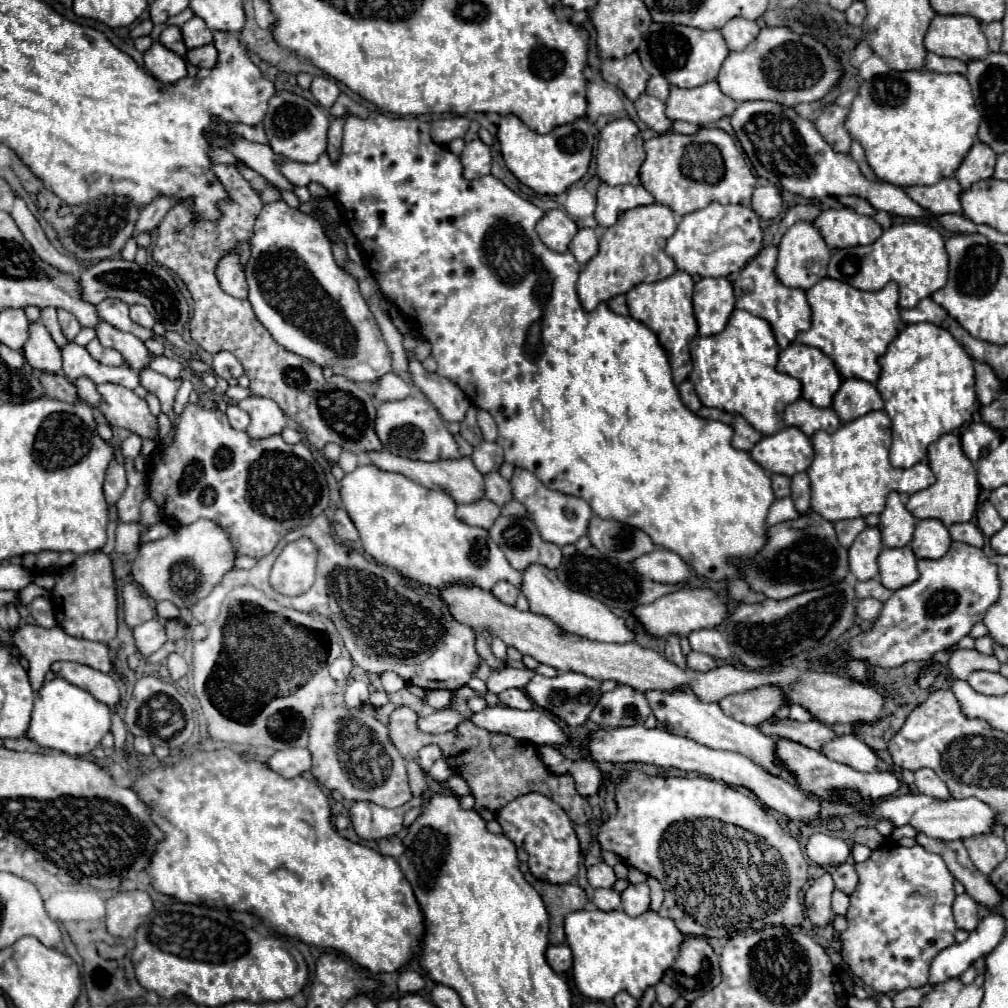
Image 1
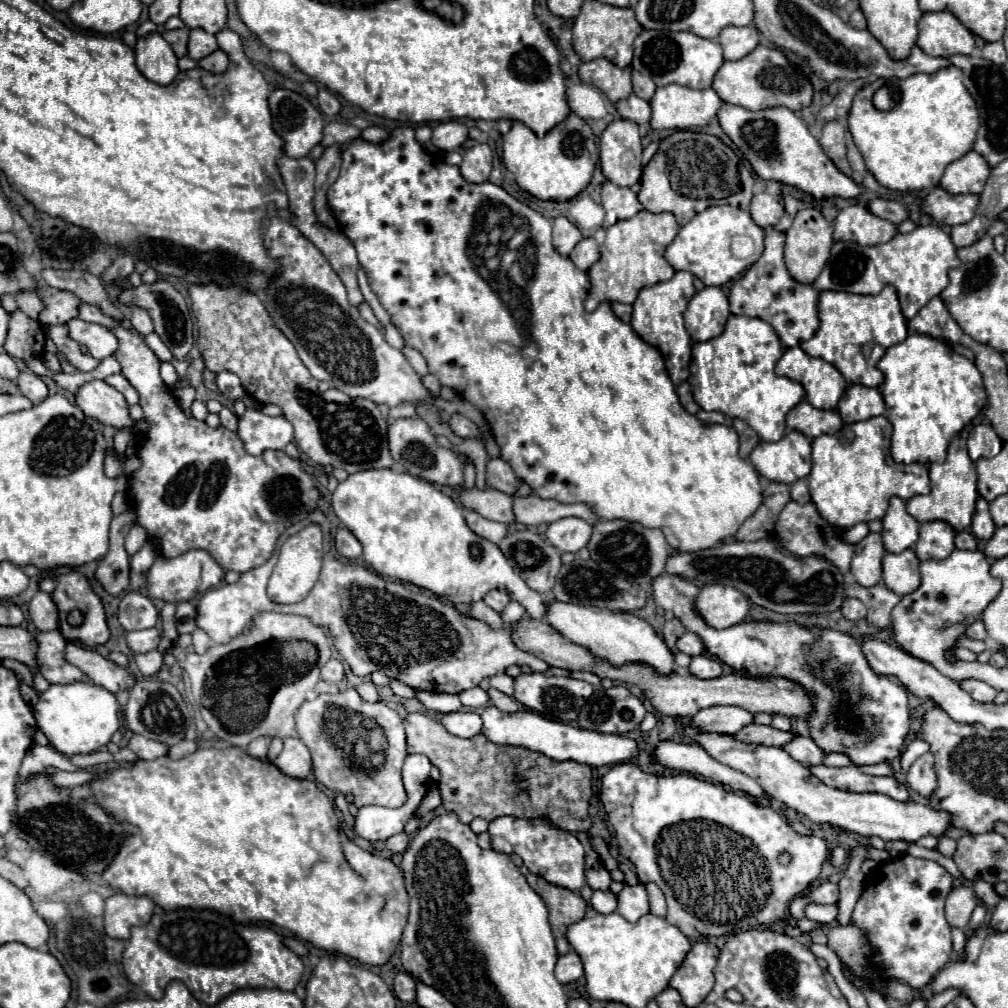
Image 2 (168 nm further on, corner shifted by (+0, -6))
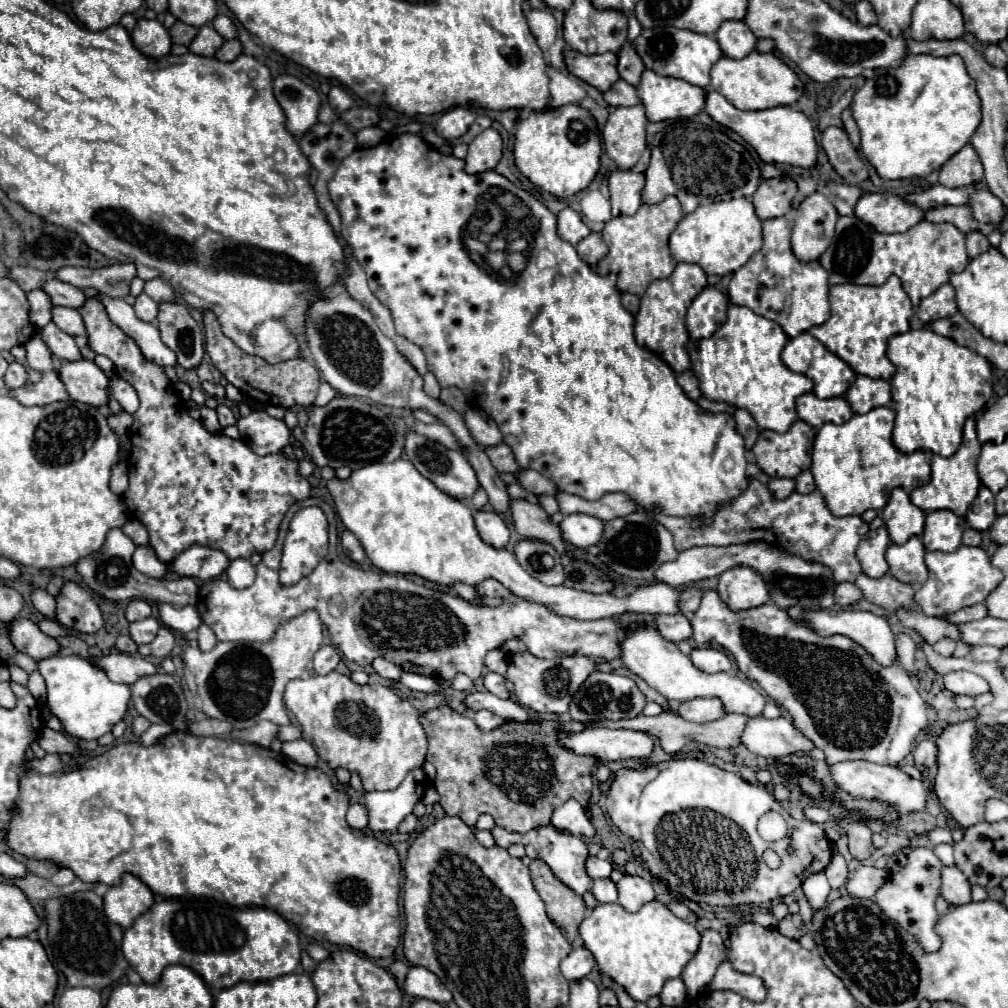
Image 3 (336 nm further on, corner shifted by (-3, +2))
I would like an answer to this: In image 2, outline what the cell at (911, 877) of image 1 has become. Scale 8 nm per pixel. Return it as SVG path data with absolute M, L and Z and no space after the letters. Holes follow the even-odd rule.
M908 854L882 862L868 876L868 888L852 912L852 924L868 934L874 948L872 964L884 970L884 978L904 980L912 988L922 988L948 964L952 938L950 924L944 918L944 900L950 890L952 876L940 864Z

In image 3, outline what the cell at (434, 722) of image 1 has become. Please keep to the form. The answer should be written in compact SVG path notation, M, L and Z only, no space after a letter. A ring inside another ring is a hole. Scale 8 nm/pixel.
M475 714L475 716L473 716L473 720L475 720L477 728L479 728L479 730L483 730L483 732L489 732L489 730L493 730L495 726L503 724L503 720L501 720L501 718L497 718L495 714Z

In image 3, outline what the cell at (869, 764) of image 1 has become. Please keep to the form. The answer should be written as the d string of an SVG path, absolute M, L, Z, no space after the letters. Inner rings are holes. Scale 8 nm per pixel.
M751 718L741 740L753 754L763 758L781 758L785 754L811 752L815 748L815 744L811 744L811 740L807 740L807 736L803 736L803 732L799 732L787 718Z

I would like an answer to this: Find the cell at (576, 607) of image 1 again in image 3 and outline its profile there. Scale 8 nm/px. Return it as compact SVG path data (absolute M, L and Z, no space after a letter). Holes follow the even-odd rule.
M645 622L623 624L623 630L625 630L625 638L621 640L619 646L621 646L621 660L625 668L629 668L639 678L643 678L649 684L649 688L657 690L667 700L685 702L699 696L717 696L727 708L727 712L737 712L747 716L759 716L763 712L767 700L751 684L723 672L719 674L701 672L699 668L693 666L689 656L681 654L675 642L663 640L663 636L659 636L659 632L655 632L655 628L647 626Z

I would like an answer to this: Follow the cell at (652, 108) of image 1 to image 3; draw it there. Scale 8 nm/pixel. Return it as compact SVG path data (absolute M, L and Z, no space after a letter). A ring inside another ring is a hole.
M619 80L611 90L607 90L605 94L605 102L609 106L635 106L635 104L641 104L639 96L637 96L637 90L635 86Z

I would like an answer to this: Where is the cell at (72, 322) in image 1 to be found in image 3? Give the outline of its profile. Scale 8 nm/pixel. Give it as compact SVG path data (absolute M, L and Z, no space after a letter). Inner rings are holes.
M49 322L47 326L41 328L41 338L45 340L45 344L53 352L53 356L57 356L59 360L75 362L75 360L81 360L83 358L83 354L79 352L79 348L75 344L75 338L69 336L69 334L65 334L53 322Z

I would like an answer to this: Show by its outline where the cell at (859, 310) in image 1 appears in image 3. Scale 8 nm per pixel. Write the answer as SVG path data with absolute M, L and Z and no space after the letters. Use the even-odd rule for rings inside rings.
M889 276L885 284L881 286L857 286L857 284L835 284L829 288L829 302L831 302L831 318L825 324L813 326L809 330L811 336L815 336L829 352L839 356L843 362L847 362L853 372L865 374L869 378L883 378L889 380L895 374L895 366L887 360L887 340L893 334L901 334L909 330L909 320L913 316L913 306L905 290L901 288L901 280L897 276Z

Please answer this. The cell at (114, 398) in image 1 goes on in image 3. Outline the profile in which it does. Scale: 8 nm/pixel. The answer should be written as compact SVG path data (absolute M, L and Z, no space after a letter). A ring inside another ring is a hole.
M91 360L65 362L59 370L61 380L69 396L77 402L91 404L95 408L107 406L109 402L109 378Z

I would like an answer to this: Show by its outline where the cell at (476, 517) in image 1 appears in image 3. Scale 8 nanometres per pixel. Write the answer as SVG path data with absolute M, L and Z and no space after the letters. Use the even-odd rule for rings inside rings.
M477 510L473 514L475 518L475 526L477 526L477 532L479 536L495 546L495 548L503 548L507 542L509 542L509 528L505 526L503 518L493 512L493 510Z

